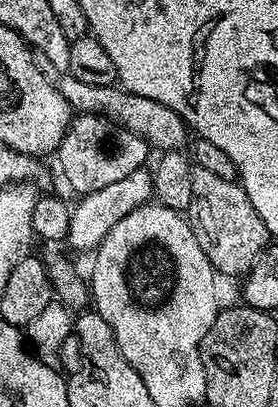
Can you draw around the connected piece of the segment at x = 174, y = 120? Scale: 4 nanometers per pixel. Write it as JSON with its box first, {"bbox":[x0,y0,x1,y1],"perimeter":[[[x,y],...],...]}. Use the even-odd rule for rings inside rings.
{"bbox":[34,53,192,152],"perimeter":[[[40,53],[34,54],[34,63],[36,68],[40,68],[40,72],[46,79],[57,88],[60,96],[64,96],[64,100],[68,100],[71,111],[78,114],[101,114],[103,118],[112,120],[118,126],[123,126],[128,132],[140,136],[145,140],[147,147],[154,149],[155,146],[155,151],[158,152],[185,151],[187,149],[192,134],[191,131],[190,134],[186,131],[186,122],[174,111],[177,109],[173,105],[148,100],[148,96],[136,96],[118,84],[113,86],[83,84],[80,80],[76,80],[76,76],[56,68],[56,64],[52,64],[52,60],[48,60],[48,56]]]}

